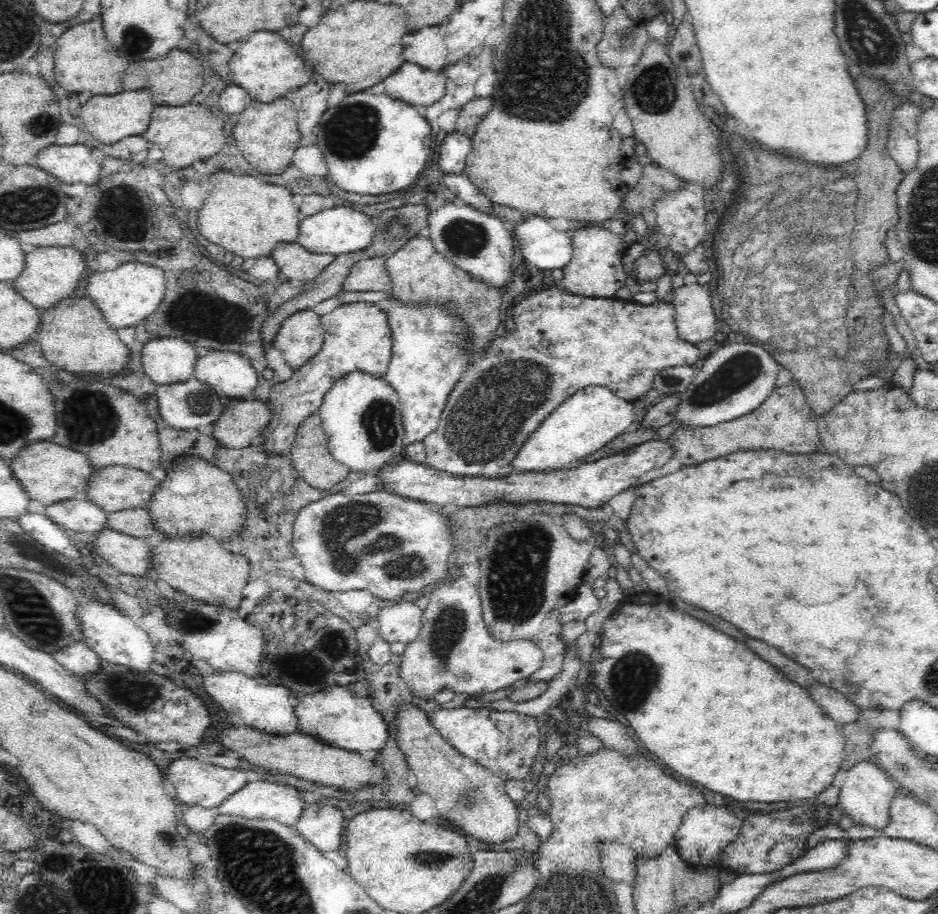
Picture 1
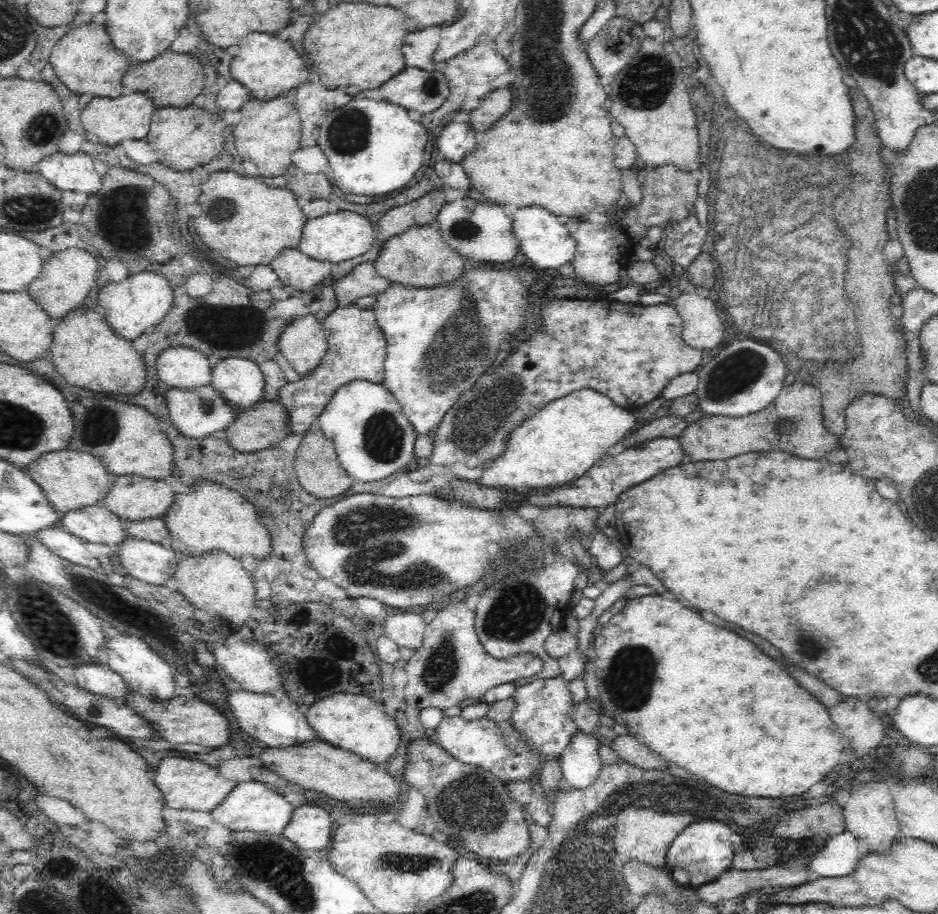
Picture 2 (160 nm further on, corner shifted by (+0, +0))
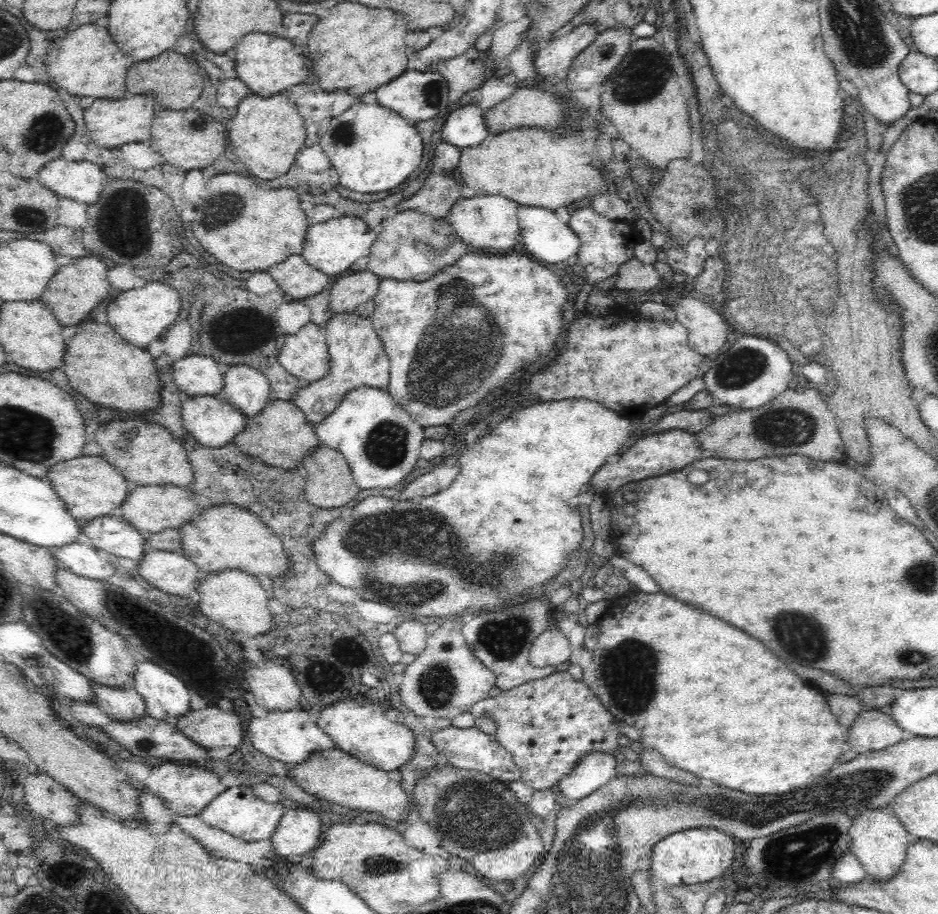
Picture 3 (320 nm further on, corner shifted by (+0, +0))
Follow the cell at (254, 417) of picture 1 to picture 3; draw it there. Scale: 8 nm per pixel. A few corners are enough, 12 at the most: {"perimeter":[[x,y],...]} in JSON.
{"perimeter":[[271,401],[234,443],[285,472],[321,444],[293,401]]}

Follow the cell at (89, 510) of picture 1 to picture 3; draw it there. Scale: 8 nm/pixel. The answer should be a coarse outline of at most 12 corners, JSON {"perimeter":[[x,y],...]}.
{"perimeter":[[119,513],[81,524],[97,551],[140,560],[145,535]]}

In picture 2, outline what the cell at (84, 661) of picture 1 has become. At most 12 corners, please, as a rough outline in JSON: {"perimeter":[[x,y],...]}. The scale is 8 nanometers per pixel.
{"perimeter":[[108,664],[73,669],[78,686],[122,703],[129,686]]}

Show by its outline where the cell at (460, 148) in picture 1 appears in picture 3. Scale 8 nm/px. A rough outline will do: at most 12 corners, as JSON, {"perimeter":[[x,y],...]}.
{"perimeter":[[477,104],[452,111],[443,140],[460,149],[490,136]]}

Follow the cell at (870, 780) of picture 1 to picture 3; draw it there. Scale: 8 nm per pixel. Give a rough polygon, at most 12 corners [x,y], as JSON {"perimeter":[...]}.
{"perimeter":[[889,809],[861,810],[849,835],[872,881],[893,879],[913,841]]}

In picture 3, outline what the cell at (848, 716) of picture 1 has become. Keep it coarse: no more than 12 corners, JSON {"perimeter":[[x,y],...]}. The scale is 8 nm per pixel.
{"perimeter":[[862,711],[847,739],[859,752],[885,750],[903,730],[888,711]]}

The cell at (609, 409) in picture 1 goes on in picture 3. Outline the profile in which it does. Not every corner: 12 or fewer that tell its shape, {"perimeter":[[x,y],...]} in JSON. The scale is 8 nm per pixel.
{"perimeter":[[550,400],[460,450],[449,488],[362,500],[316,540],[420,617],[542,593],[626,416]]}

